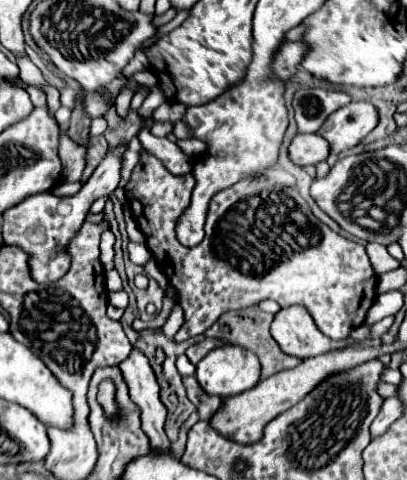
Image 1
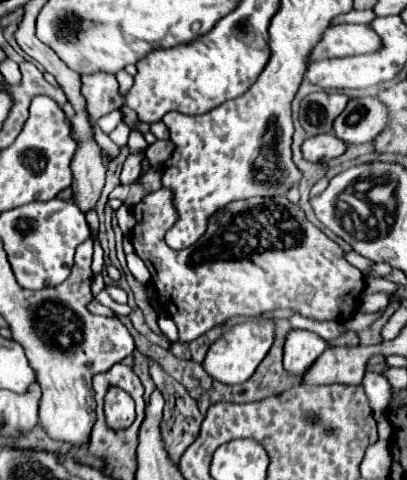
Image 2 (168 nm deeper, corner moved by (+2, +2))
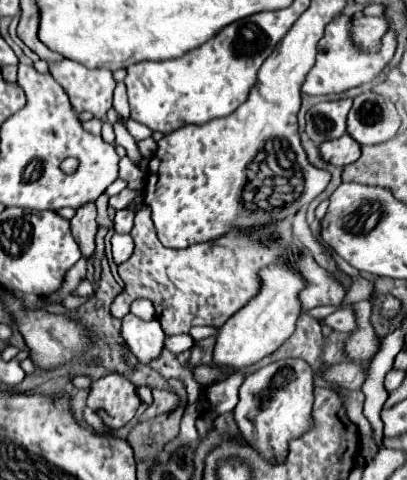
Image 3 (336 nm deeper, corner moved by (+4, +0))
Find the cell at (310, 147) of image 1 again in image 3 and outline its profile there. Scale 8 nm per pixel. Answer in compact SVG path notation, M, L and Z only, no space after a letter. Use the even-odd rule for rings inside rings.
M342 135L340 139L324 141L318 149L320 149L320 157L326 163L332 163L338 167L346 167L360 157L360 145L348 135Z

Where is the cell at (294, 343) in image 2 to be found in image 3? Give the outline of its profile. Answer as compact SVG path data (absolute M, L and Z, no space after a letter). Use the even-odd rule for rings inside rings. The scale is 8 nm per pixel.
M296 357L286 361L276 361L260 371L252 373L240 385L240 401L234 409L234 419L242 431L242 435L272 463L284 459L288 451L288 441L304 435L314 427L312 419L312 395L314 389L314 371L312 367Z

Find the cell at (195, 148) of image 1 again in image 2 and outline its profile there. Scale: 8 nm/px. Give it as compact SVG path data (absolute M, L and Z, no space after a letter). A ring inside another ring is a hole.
M157 140L151 146L148 146L146 156L149 160L150 165L152 167L159 167L166 162L170 155L172 155L174 151L174 144L172 141L167 140Z

